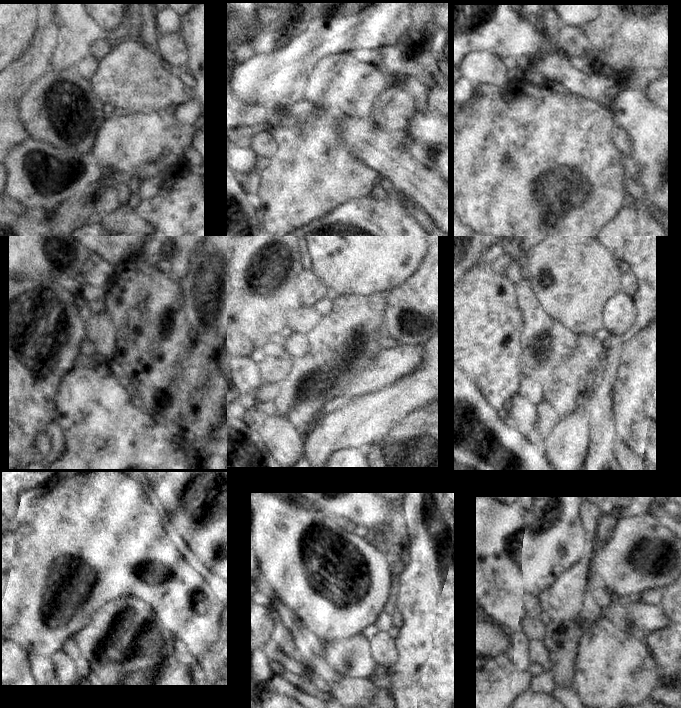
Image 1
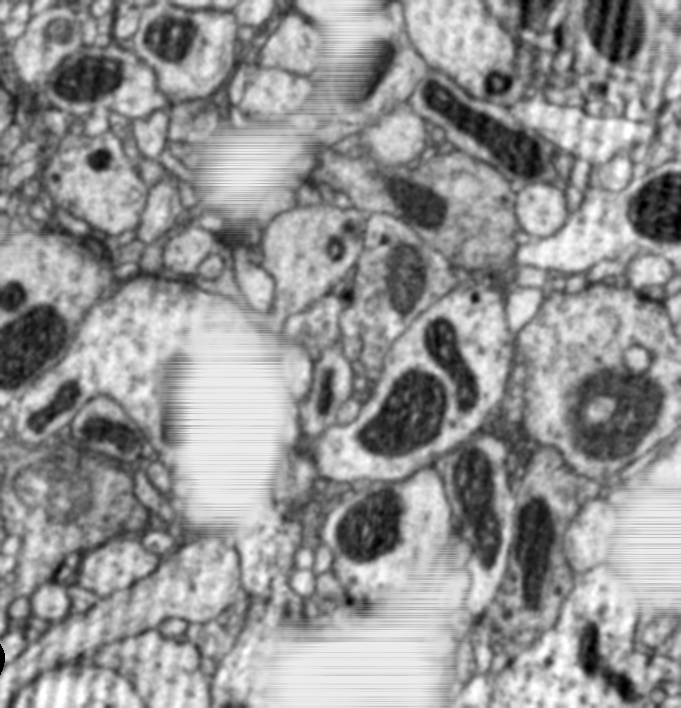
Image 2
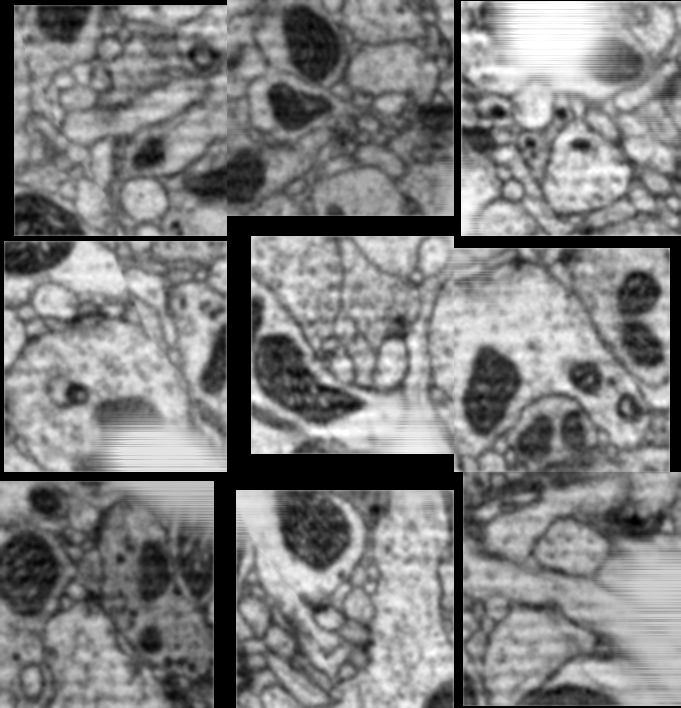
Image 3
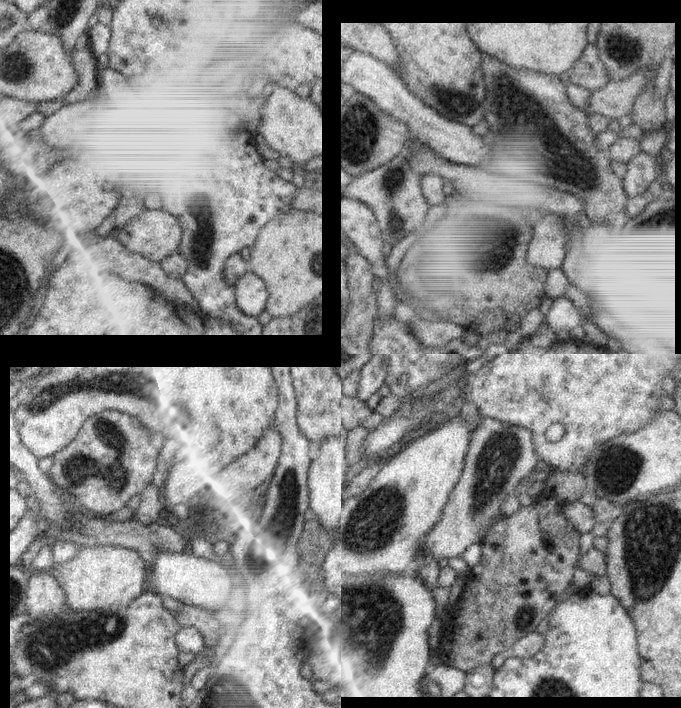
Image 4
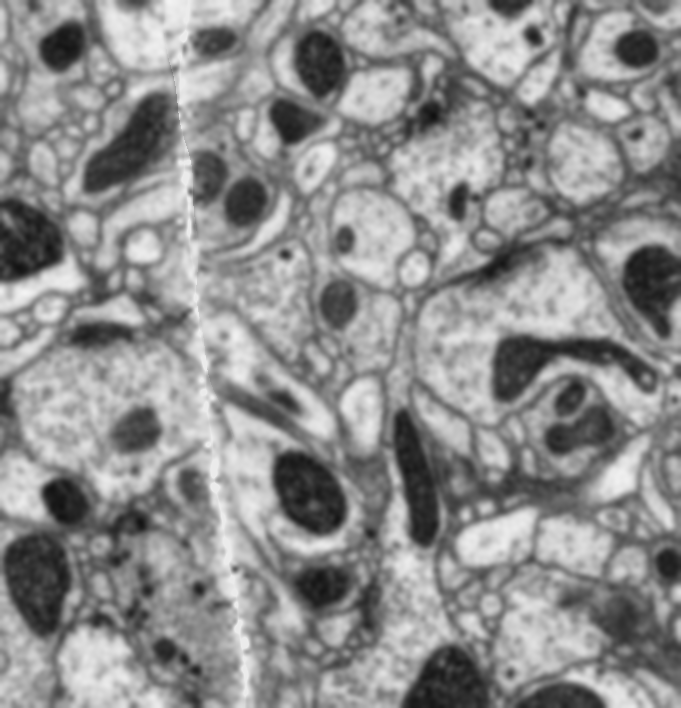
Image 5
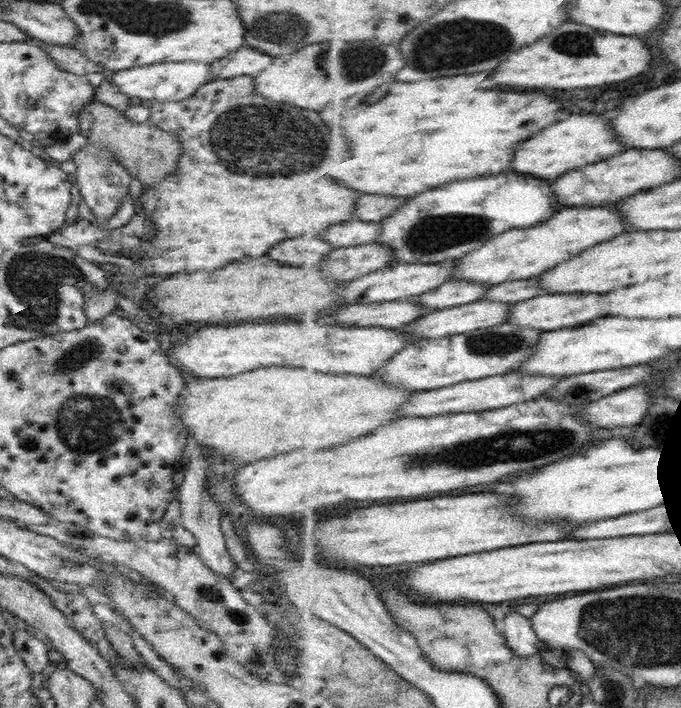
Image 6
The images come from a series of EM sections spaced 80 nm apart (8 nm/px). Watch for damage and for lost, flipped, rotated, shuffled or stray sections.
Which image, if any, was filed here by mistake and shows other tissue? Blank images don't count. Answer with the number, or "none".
6

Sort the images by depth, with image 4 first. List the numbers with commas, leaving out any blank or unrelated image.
4, 5, 1, 3, 2

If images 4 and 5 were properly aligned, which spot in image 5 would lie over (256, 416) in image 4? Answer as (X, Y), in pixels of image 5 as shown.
(436, 363)

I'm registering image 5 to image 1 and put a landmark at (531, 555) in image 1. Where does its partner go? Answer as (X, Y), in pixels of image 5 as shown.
(503, 49)

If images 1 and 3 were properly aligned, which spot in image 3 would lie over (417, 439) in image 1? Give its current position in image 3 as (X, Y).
(212, 173)

